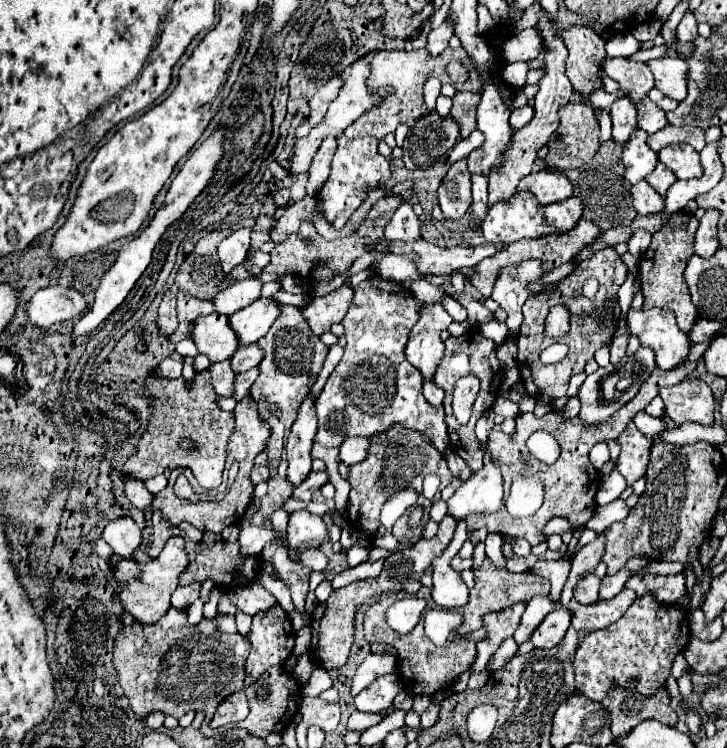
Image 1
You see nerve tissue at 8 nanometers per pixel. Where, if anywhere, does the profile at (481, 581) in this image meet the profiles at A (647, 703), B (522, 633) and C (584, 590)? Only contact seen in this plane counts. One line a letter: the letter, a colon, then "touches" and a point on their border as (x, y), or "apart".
A: apart
B: touches (536, 596)
C: apart

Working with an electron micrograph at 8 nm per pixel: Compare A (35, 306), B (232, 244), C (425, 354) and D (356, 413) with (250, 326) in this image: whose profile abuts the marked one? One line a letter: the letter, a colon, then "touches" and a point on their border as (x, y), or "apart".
A: apart
B: apart
C: apart
D: apart

